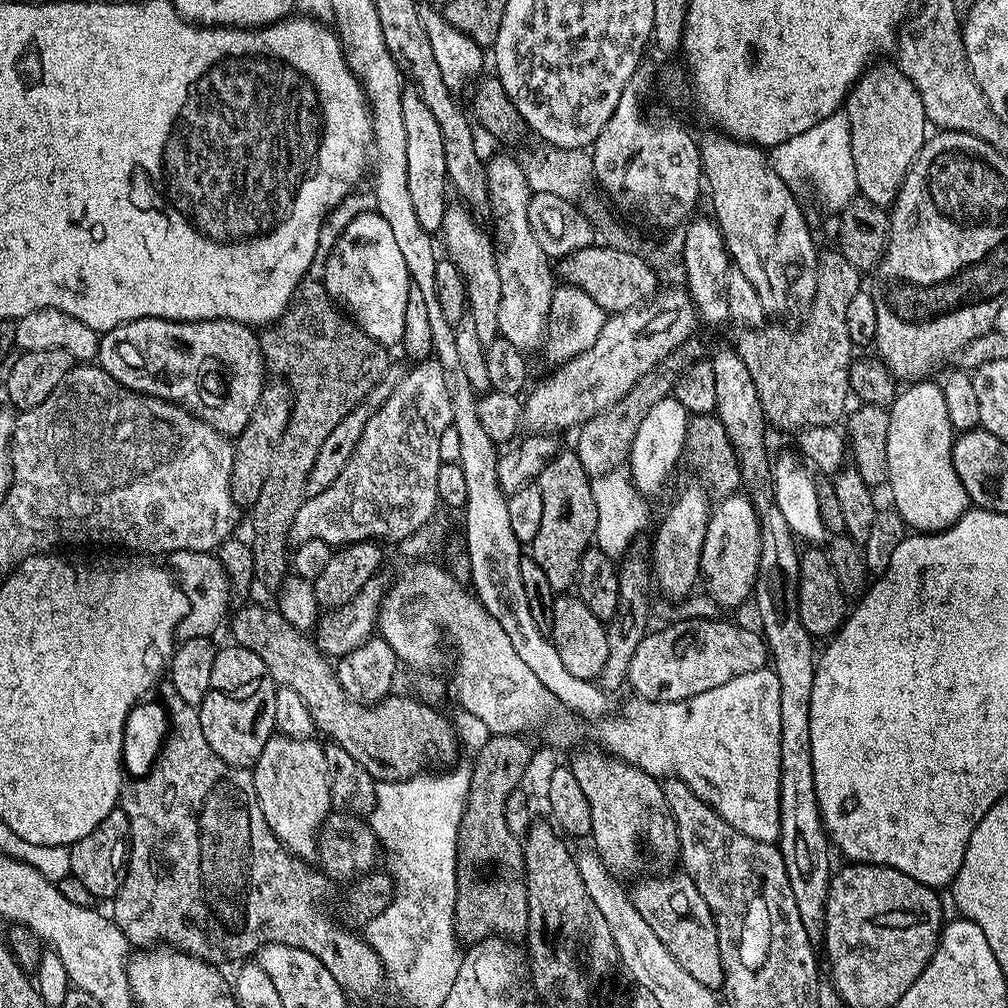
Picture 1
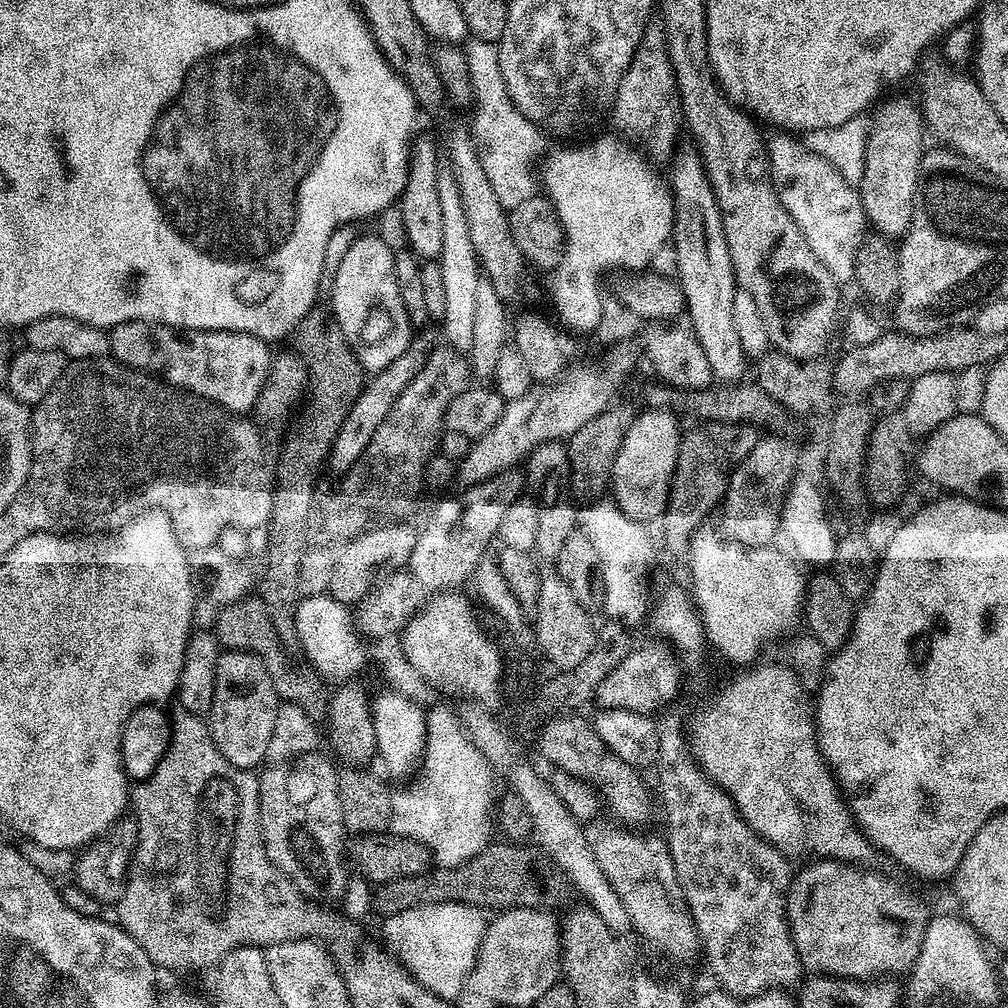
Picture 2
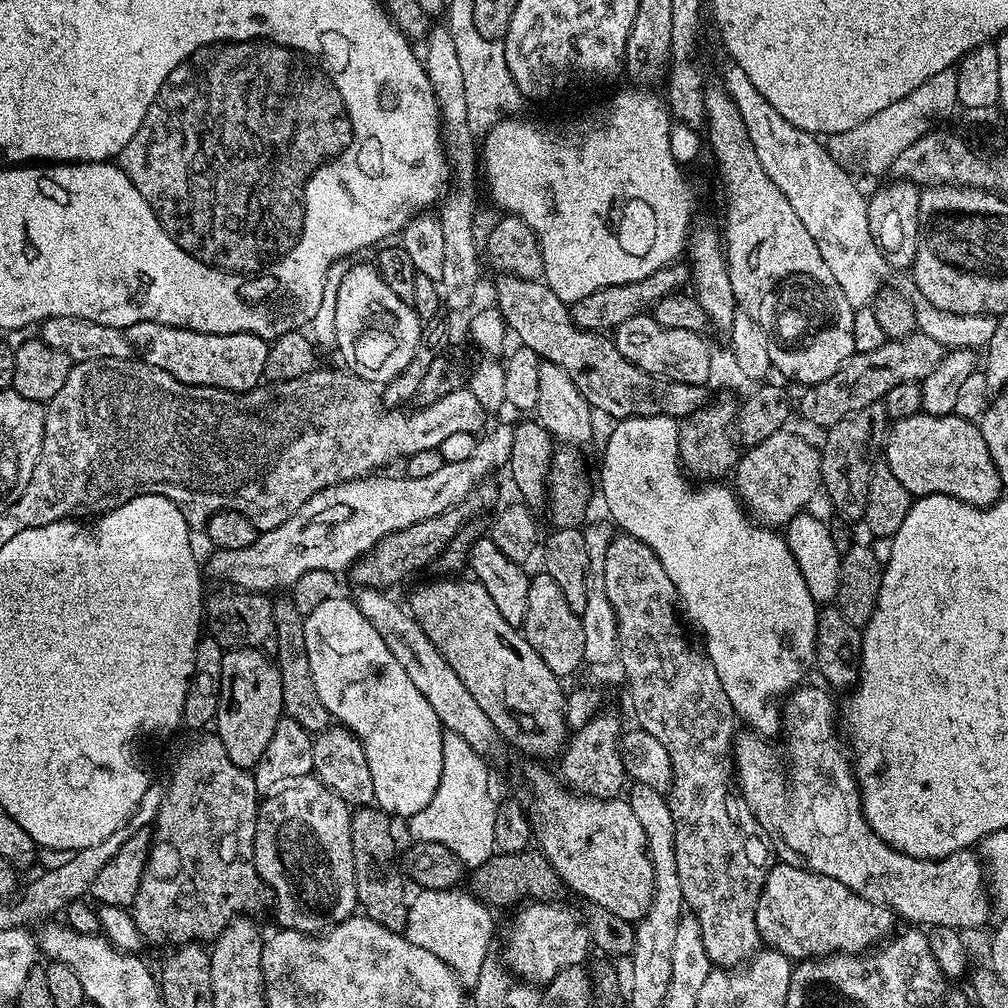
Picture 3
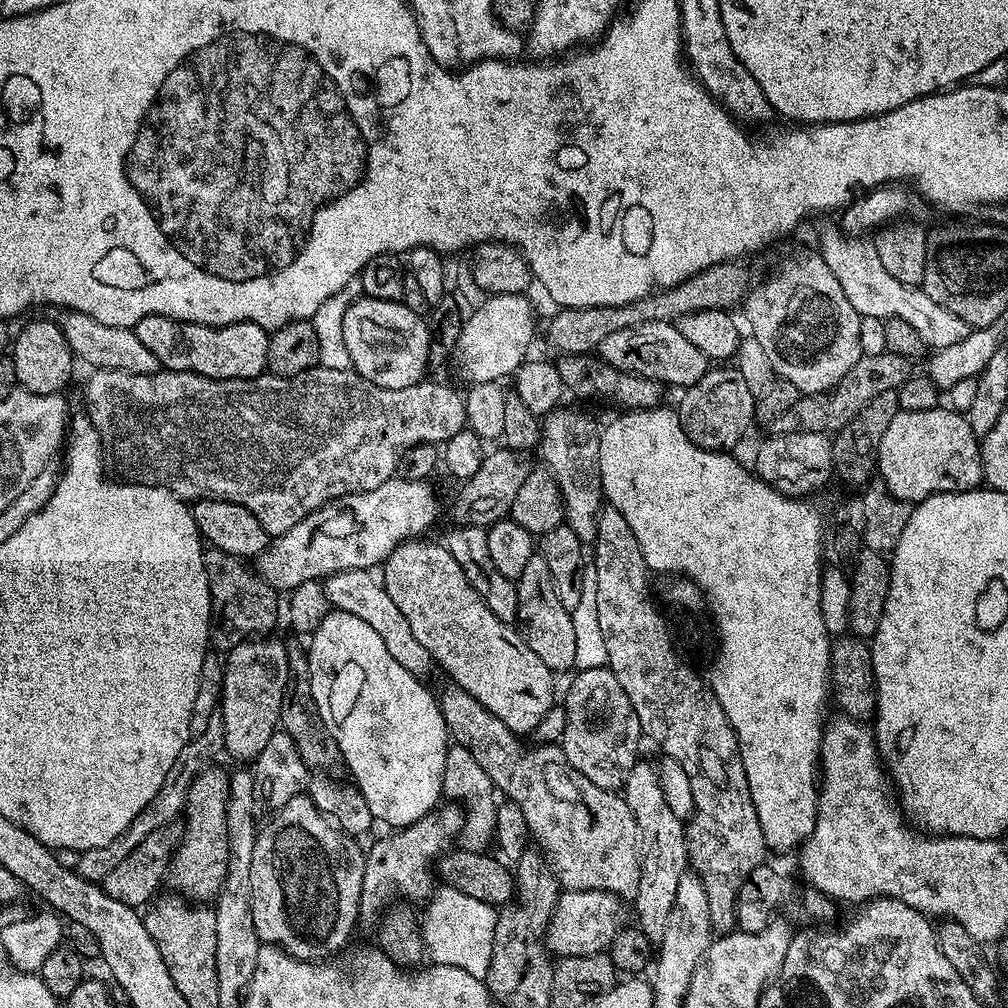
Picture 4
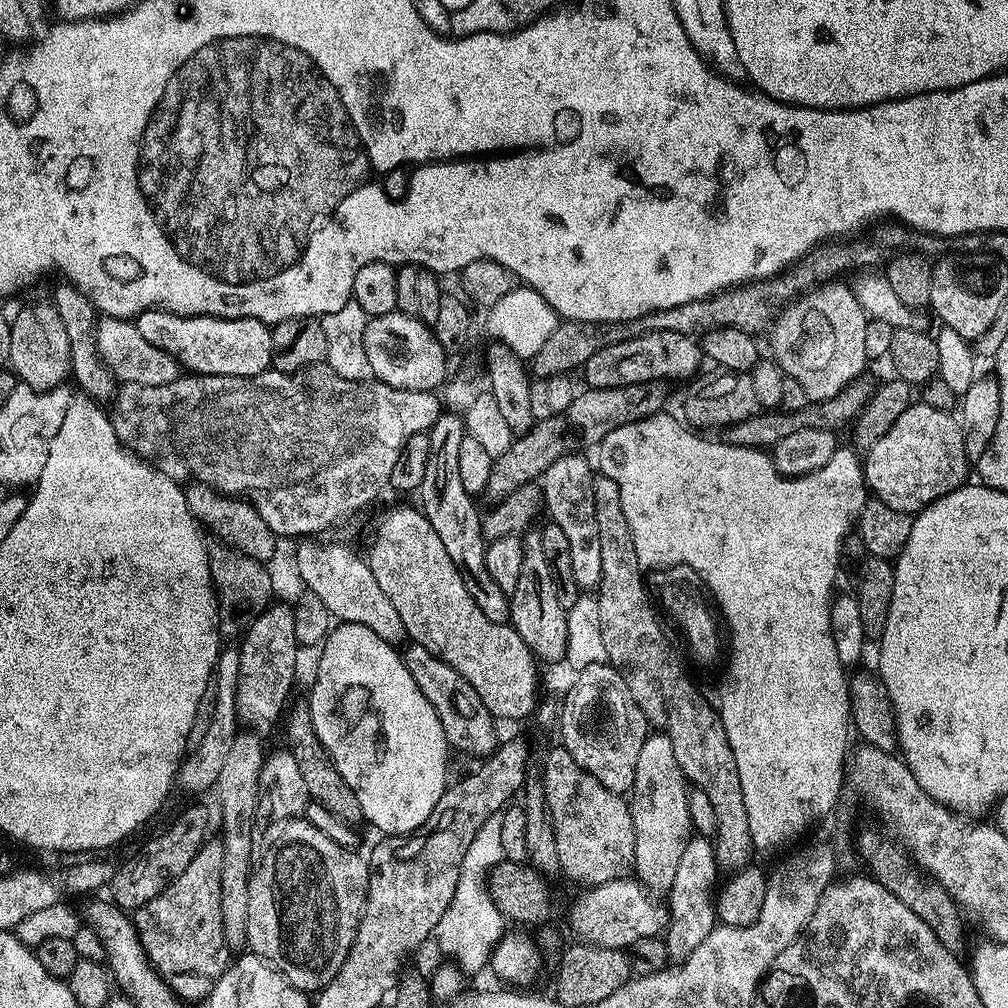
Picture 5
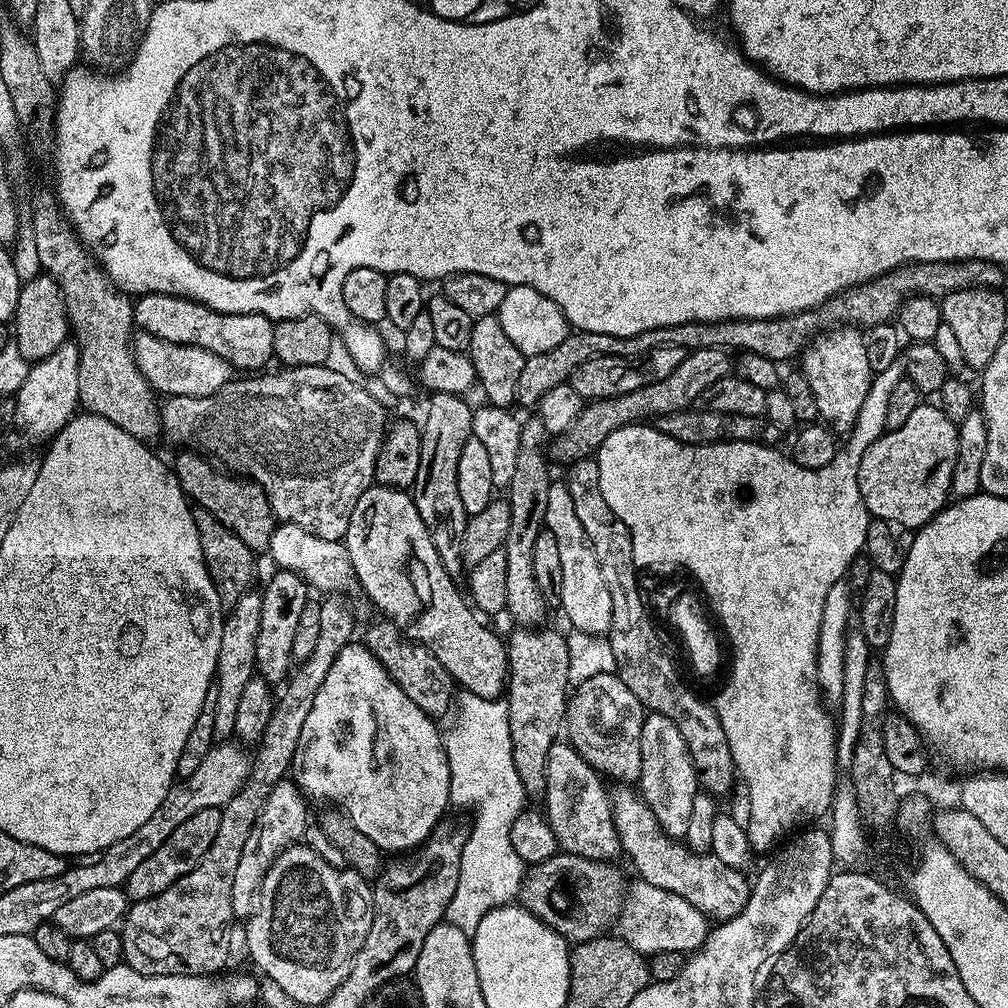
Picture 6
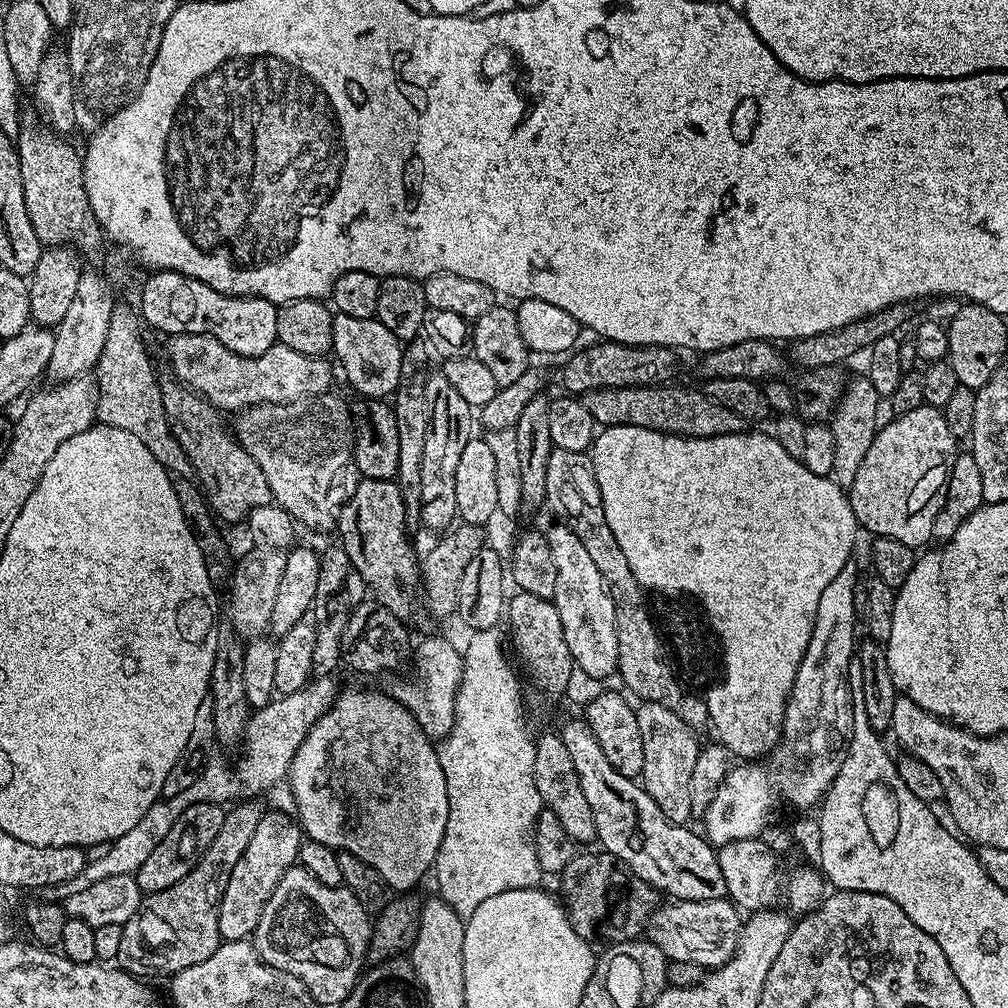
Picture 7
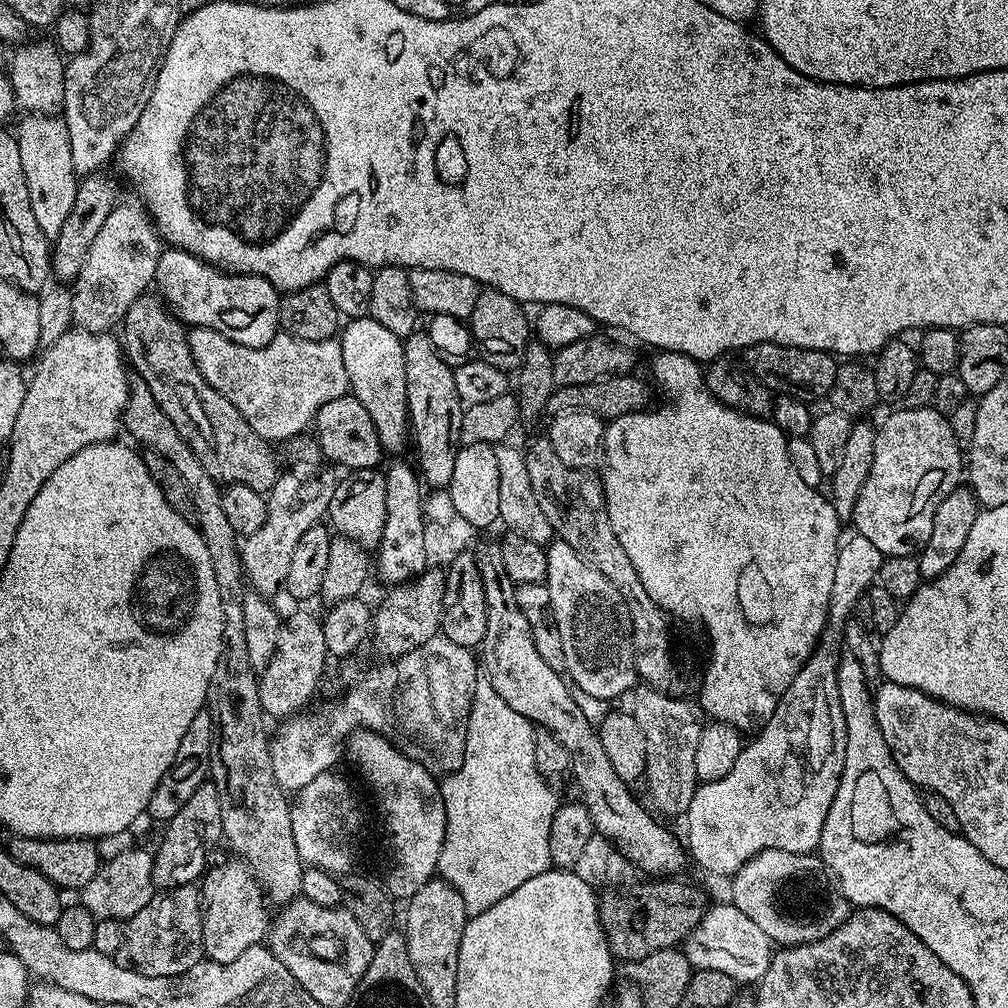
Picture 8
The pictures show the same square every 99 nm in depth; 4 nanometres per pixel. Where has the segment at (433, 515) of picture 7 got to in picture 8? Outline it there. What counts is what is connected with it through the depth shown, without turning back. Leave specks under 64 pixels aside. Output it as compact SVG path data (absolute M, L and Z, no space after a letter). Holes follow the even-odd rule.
M417 330L404 340L404 361L406 362L406 398L408 399L408 419L410 421L410 432L414 437L414 444L416 440L416 456L420 459L418 463L419 471L422 473L423 479L428 480L433 485L431 486L436 490L447 489L451 476L454 474L454 458L460 453L462 447L460 443L460 431L462 430L462 418L464 417L465 405L460 402L460 387L456 384L456 373L452 367L446 362L442 362L442 358L438 358L438 350L434 350L434 342L430 342L427 331Z

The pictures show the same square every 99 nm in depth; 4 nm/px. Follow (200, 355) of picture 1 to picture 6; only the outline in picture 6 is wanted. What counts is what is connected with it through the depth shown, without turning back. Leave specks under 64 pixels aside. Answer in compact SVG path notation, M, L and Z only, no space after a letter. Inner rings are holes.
M149 292L147 296L141 296L135 301L132 318L139 331L154 334L154 338L166 338L166 342L210 350L210 354L218 354L218 358L222 358L236 370L260 370L267 360L273 359L274 324L261 312L226 314L210 310L205 304L187 300L184 296Z

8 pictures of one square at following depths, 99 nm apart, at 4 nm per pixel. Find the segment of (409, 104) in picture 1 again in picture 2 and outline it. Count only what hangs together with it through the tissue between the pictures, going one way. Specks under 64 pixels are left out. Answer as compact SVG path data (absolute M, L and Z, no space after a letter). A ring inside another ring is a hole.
M428 136L421 140L420 137L413 139L408 153L408 177L398 201L398 209L400 208L400 220L404 223L404 236L408 239L407 247L421 261L439 261L442 250L442 209L438 203L438 174L441 170L442 156L438 151L437 141L435 144Z

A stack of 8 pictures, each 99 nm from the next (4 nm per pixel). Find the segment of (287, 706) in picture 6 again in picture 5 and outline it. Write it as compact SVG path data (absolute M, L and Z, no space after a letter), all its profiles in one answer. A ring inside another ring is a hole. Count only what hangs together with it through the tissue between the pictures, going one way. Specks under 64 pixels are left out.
M205 839L204 844L200 847L199 854L182 870L182 874L168 888L163 888L160 893L153 899L156 904L149 902L152 906L152 916L160 916L168 928L168 936L172 936L172 948L176 952L184 952L184 964L180 968L172 968L176 978L186 978L189 976L192 980L216 980L224 971L229 971L230 960L228 964L228 944L224 941L224 927L226 921L224 910L222 908L222 870L224 869L224 846L219 839Z

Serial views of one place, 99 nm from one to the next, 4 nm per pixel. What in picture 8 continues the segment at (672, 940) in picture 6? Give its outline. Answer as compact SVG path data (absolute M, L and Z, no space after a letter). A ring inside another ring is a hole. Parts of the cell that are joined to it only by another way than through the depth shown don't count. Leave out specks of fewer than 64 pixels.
M731 902L713 903L704 917L694 926L694 930L684 939L682 950L693 969L718 970L722 974L730 974L738 982L752 980L758 982L766 974L774 955L774 941L742 910L738 910Z

